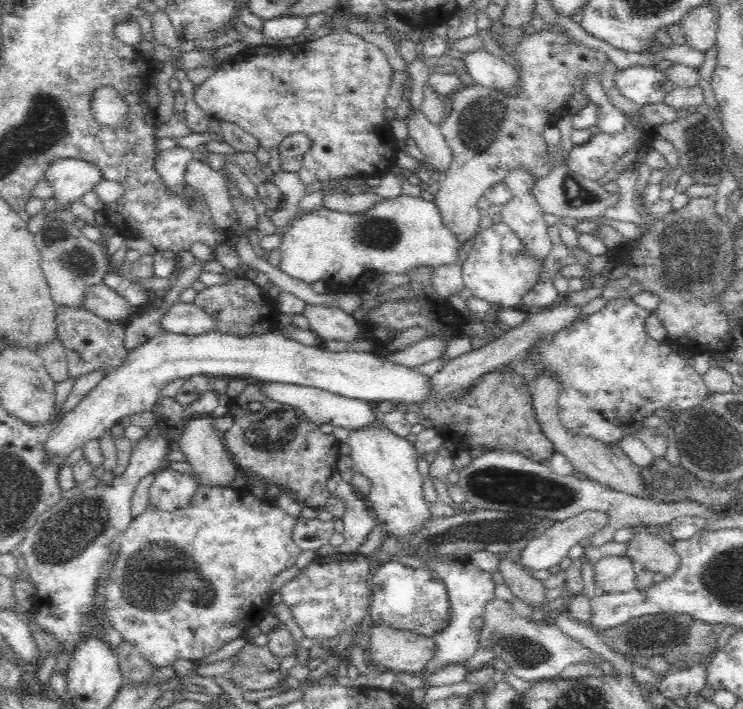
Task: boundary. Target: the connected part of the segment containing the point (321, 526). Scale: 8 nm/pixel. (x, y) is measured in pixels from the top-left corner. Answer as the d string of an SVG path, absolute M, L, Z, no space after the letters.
M300 517L296 522L294 541L302 551L317 552L322 546L330 544L334 533L335 527L332 522L322 522L317 518L306 519Z

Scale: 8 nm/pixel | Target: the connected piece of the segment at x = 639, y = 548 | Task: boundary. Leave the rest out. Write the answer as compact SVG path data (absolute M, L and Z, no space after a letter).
M637 529L634 533L634 536L626 542L626 556L639 568L670 576L678 563L673 546L650 532Z

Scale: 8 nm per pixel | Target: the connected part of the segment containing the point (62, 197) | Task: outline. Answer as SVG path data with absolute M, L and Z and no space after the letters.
M60 159L45 171L42 181L52 189L52 198L59 210L70 210L71 206L92 190L102 180L100 171L78 159Z

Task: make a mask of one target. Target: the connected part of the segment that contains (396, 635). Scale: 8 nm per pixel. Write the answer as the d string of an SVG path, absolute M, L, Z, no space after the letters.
M377 626L370 630L369 644L369 660L382 664L389 671L411 675L424 675L439 651L434 639Z

